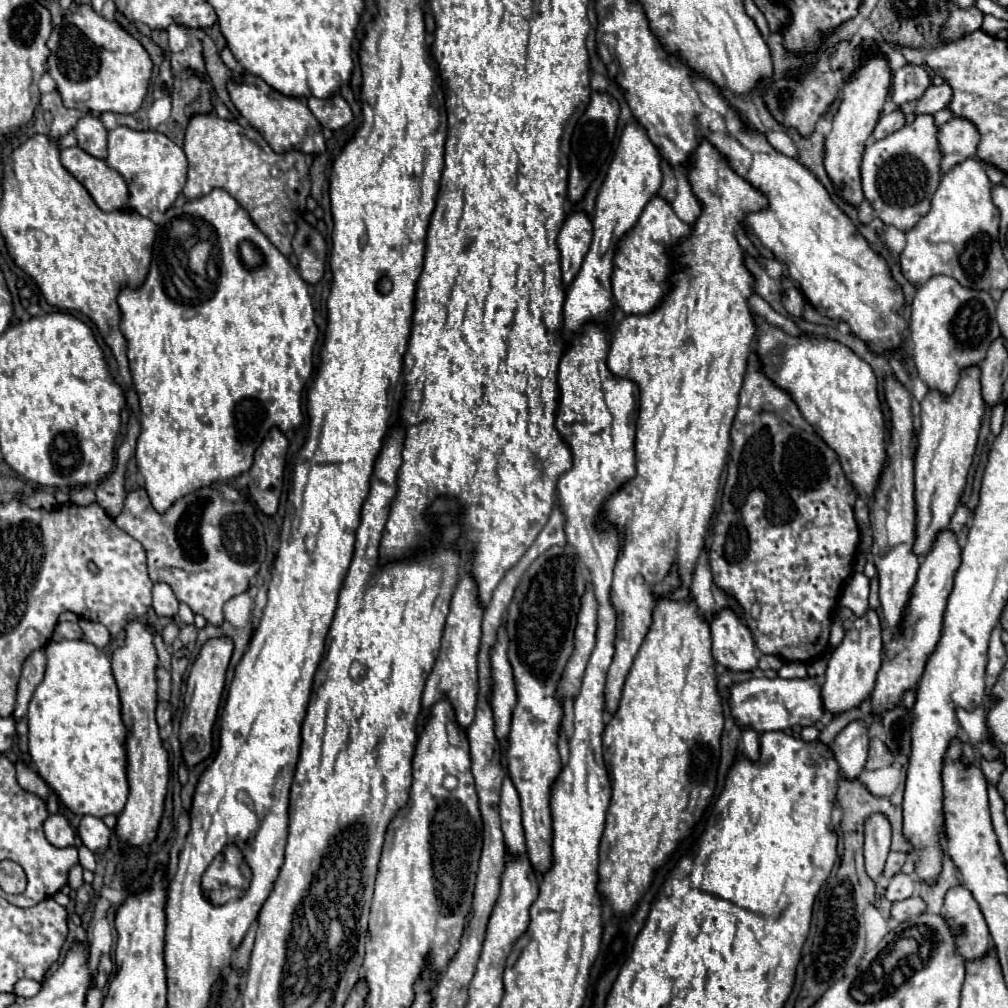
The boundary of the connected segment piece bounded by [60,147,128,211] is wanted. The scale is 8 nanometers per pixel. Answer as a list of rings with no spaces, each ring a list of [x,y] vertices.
[[[80,147],[60,149],[60,159],[66,171],[88,189],[102,211],[116,211],[124,207],[128,199],[128,185],[120,173],[106,165],[106,161],[88,155]]]

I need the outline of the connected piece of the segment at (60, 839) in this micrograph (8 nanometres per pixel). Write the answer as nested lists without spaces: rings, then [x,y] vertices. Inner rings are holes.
[[[50,815],[44,823],[44,833],[46,833],[46,839],[54,845],[54,847],[72,847],[74,845],[74,831],[70,827],[70,823],[66,821],[66,817],[62,815]]]

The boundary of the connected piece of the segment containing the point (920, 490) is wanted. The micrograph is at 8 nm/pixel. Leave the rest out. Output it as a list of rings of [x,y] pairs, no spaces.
[[[970,367],[962,373],[954,393],[942,397],[938,391],[930,391],[920,403],[920,431],[916,441],[916,541],[914,553],[926,555],[940,531],[944,531],[960,505],[960,497],[966,487],[966,477],[974,459],[980,421],[984,415],[984,401],[980,393],[980,369]]]

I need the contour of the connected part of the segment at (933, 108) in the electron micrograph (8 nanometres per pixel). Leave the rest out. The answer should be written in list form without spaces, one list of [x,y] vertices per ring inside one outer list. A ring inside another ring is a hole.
[[[942,83],[940,87],[932,85],[930,89],[926,89],[926,93],[918,101],[898,105],[896,109],[902,115],[908,115],[908,113],[912,113],[912,115],[934,115],[936,111],[944,109],[950,99],[952,99],[952,89],[946,83]]]

